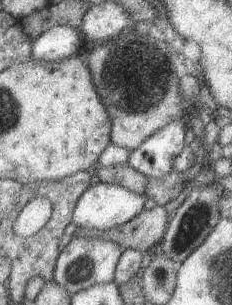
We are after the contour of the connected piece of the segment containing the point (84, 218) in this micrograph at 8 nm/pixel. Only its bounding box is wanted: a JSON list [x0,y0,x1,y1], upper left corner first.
[73,181,147,231]

